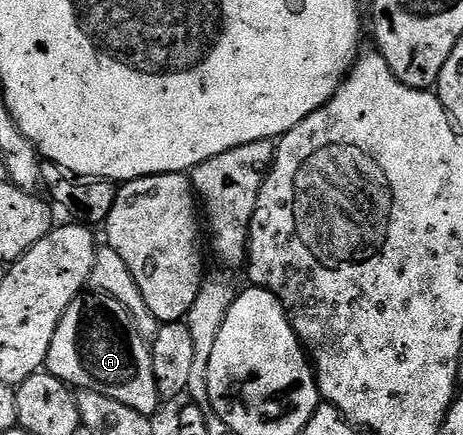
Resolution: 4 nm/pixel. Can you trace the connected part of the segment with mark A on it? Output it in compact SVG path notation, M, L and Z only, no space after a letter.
M84 293L71 302L69 309L65 309L57 325L57 333L53 333L53 345L49 345L45 371L72 389L113 397L113 401L121 401L121 405L129 405L129 409L137 409L137 413L142 415L154 416L155 410L161 406L148 340L135 328L125 305L121 305L121 301L113 301L113 297L108 295Z

